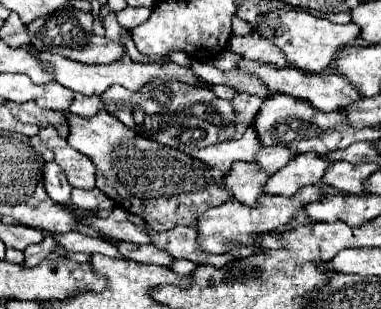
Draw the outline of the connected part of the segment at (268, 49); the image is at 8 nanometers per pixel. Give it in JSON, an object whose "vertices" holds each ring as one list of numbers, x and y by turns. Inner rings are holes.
{"vertices":[[254,29,247,36,231,37,228,50,233,54,239,54,241,58,249,58,249,60,257,60,263,64,271,64,275,68,286,68,291,66,291,62,287,60,285,54,279,52,279,48,269,42,267,38,261,38,259,32]]}

